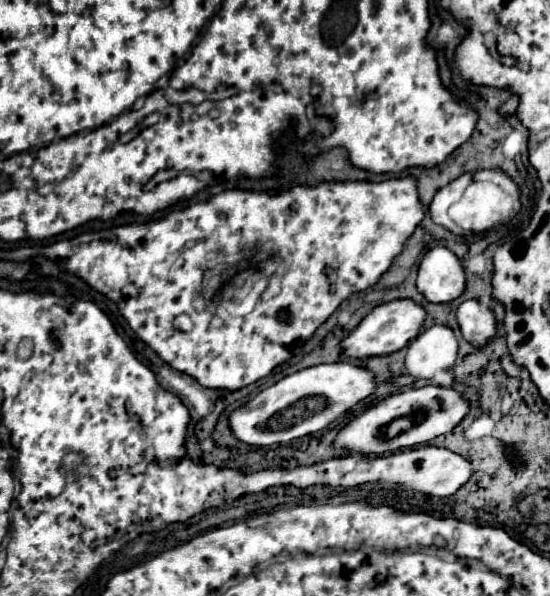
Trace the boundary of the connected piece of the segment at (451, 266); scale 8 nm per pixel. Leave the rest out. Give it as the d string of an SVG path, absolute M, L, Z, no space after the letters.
M445 247L427 251L419 265L417 289L431 303L447 303L463 295L467 283L465 269L457 255Z

